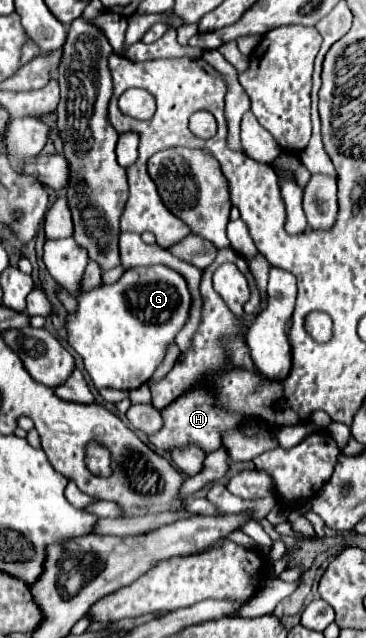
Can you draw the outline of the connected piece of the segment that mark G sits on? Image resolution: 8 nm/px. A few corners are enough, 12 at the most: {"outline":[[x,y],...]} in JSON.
{"outline":[[48,240],[44,264],[78,304],[66,340],[98,390],[134,390],[188,318],[172,268],[82,290],[88,254]]}

